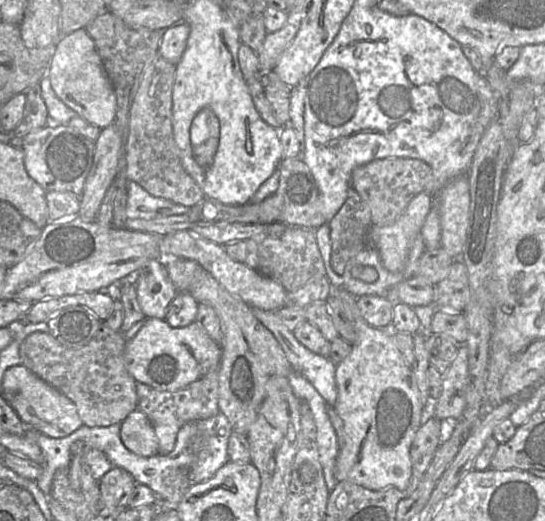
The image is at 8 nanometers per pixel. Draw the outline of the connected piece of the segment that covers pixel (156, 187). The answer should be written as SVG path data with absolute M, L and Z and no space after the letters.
M160 53L149 57L142 70L138 90L129 111L129 130L125 144L126 175L154 197L175 204L193 207L205 196L202 189L184 169L175 145L172 125L172 93L176 64L164 59Z

